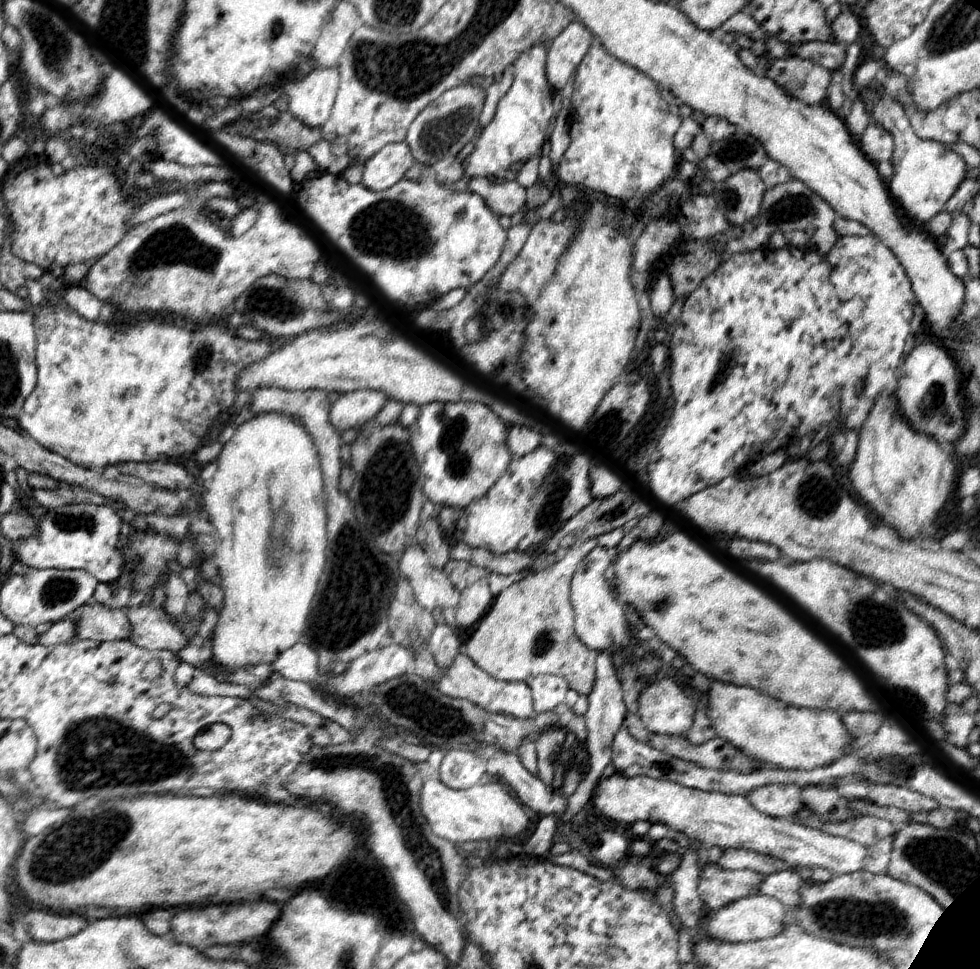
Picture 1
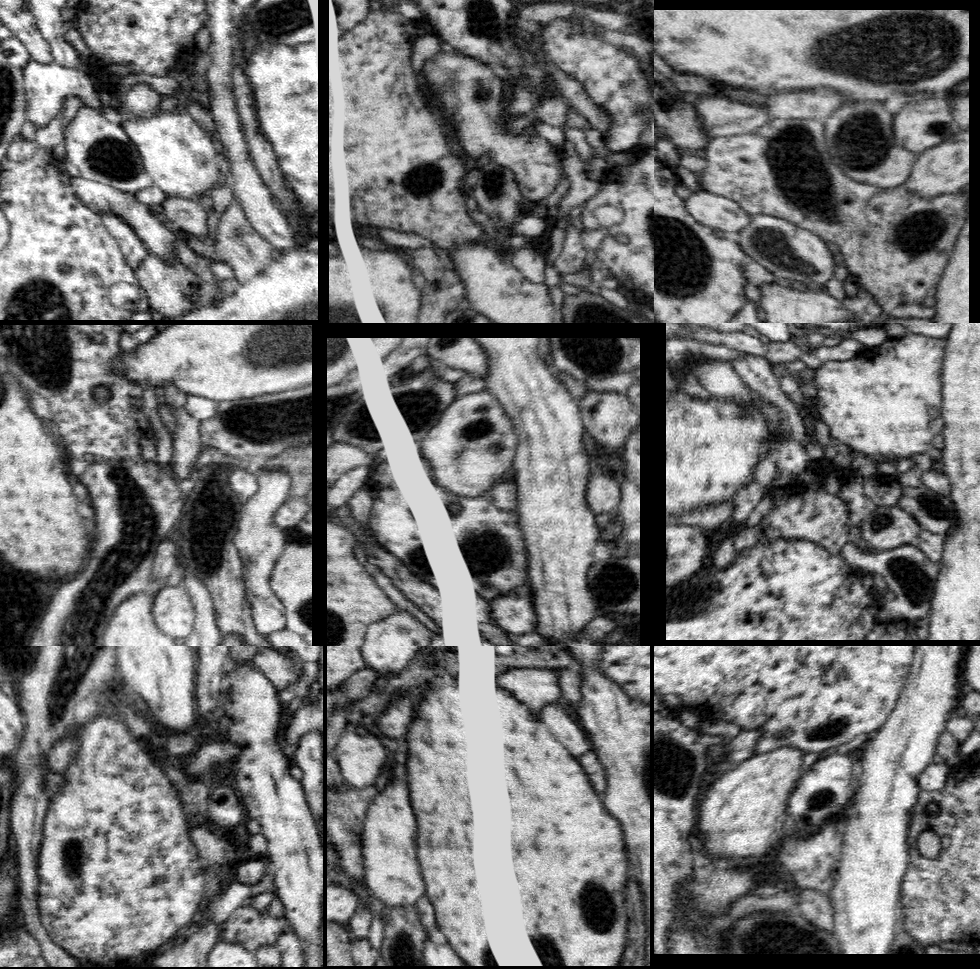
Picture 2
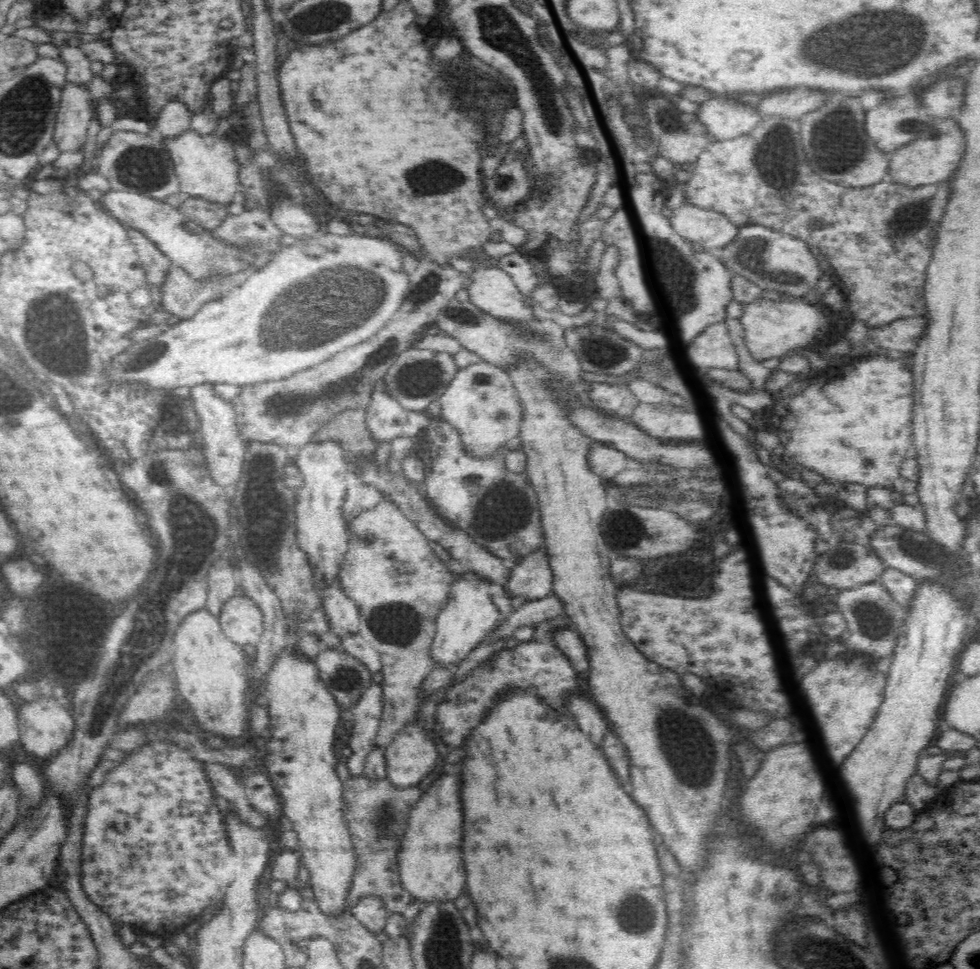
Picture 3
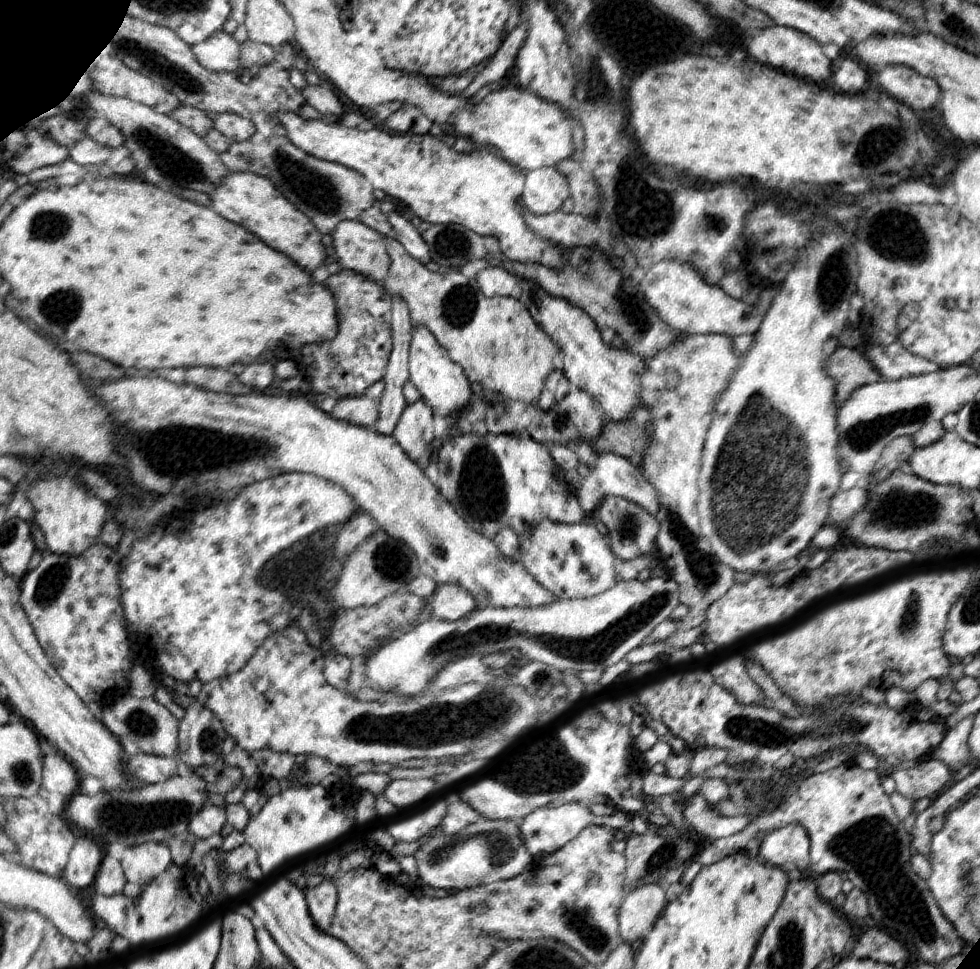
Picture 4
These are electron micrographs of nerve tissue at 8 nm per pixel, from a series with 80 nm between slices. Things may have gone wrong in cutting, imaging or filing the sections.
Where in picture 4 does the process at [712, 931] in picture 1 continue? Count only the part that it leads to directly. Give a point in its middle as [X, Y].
[268, 22]

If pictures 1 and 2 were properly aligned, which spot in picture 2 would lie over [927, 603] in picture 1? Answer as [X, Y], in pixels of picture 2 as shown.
[641, 929]

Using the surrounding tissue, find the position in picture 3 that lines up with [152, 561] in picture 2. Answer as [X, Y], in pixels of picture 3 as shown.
[212, 570]

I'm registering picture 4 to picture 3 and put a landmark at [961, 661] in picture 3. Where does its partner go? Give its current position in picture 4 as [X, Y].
[69, 768]

